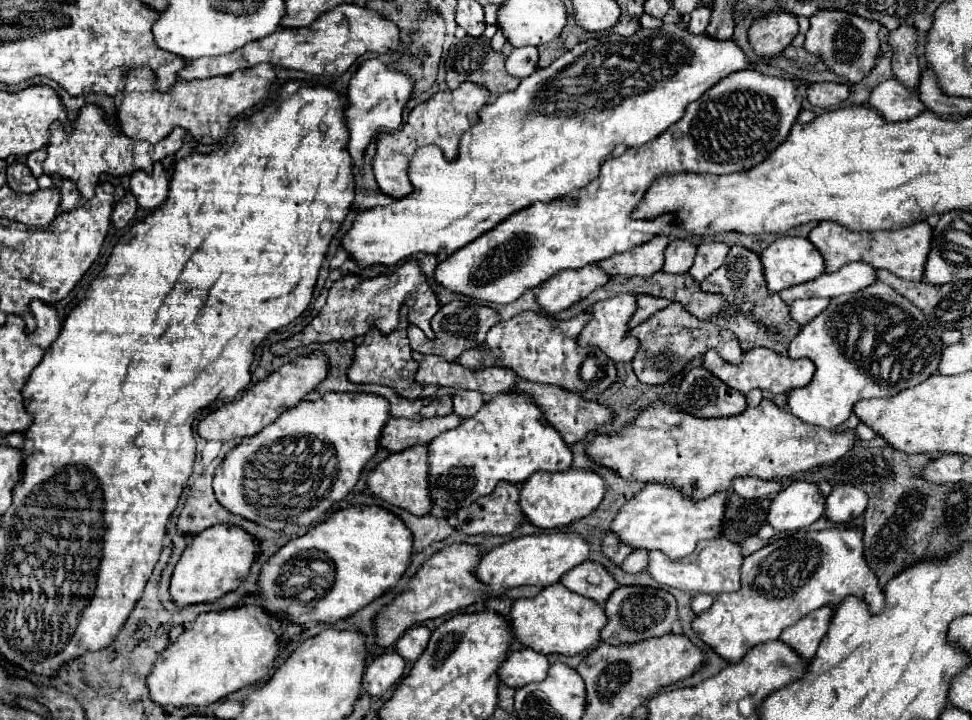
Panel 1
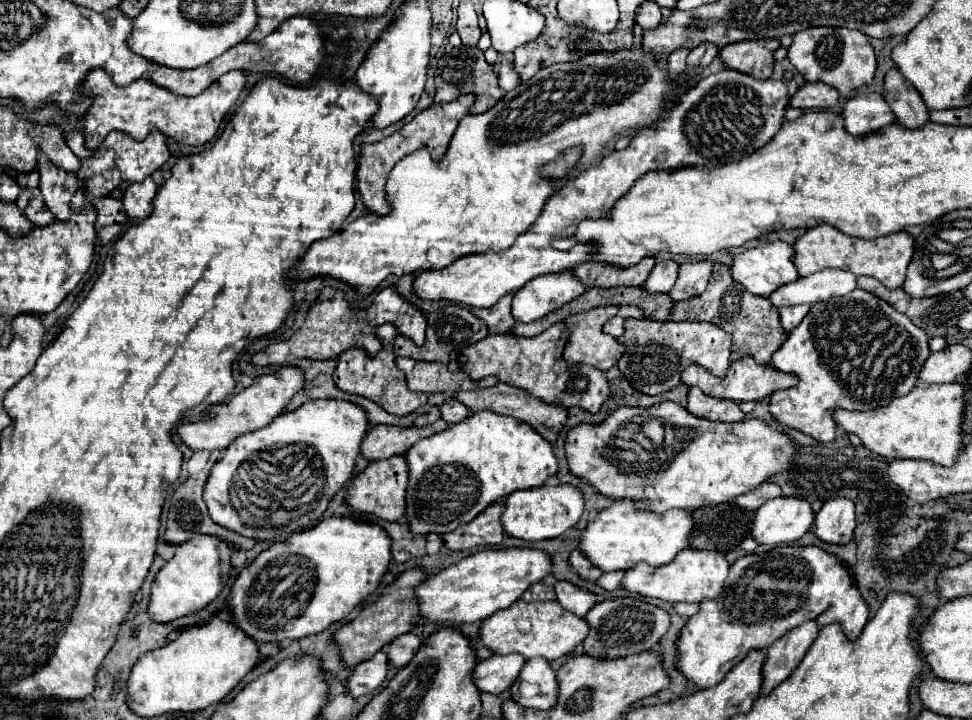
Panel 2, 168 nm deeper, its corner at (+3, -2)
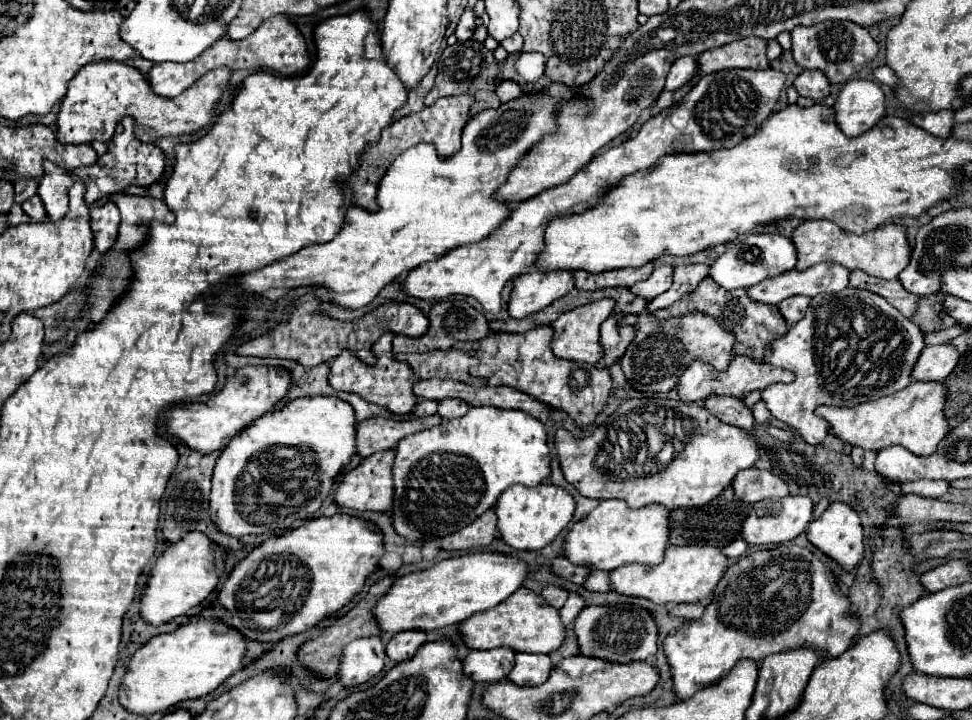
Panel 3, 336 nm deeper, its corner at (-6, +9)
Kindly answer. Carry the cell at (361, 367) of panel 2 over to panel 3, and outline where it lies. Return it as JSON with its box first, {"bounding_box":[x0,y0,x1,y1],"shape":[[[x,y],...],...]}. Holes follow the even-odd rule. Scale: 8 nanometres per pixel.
{"bounding_box":[329,335,417,415],"shape":[[[381,335],[381,339],[373,343],[371,349],[377,359],[377,363],[373,367],[367,367],[363,361],[353,357],[349,351],[341,351],[341,355],[331,361],[329,385],[337,391],[357,393],[365,401],[369,401],[377,407],[385,407],[387,411],[391,411],[395,415],[405,415],[405,413],[411,413],[417,403],[417,397],[413,395],[413,383],[415,383],[413,377],[415,375],[407,363],[399,363],[393,359],[391,339],[393,339],[393,335]],[[389,353],[391,353],[391,361],[389,361]]]}

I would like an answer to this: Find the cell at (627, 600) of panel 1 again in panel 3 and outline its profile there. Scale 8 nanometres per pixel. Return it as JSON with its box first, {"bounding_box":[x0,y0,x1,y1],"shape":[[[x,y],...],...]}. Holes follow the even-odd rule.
{"bounding_box":[575,605,657,663],"shape":[[[617,605],[585,607],[575,619],[575,635],[579,653],[611,663],[647,661],[657,653],[657,625],[653,617],[639,607],[621,609]]]}

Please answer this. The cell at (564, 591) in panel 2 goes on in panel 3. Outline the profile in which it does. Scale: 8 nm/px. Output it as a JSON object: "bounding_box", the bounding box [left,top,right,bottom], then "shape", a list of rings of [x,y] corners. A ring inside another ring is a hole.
{"bounding_box":[561,595,585,627],"shape":[[[569,595],[569,599],[567,599],[565,607],[561,609],[563,625],[565,625],[565,627],[569,627],[569,625],[575,621],[575,617],[579,615],[579,611],[581,611],[583,607],[585,607],[585,601],[583,601],[579,595]]]}

